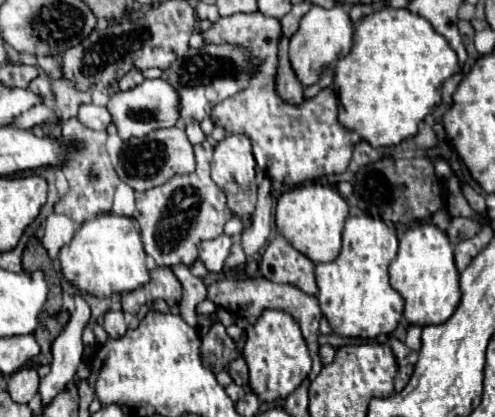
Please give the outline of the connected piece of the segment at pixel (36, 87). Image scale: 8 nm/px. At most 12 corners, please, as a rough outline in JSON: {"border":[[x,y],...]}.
{"border":[[46,76],[34,78],[28,88],[54,106],[54,94]]}

